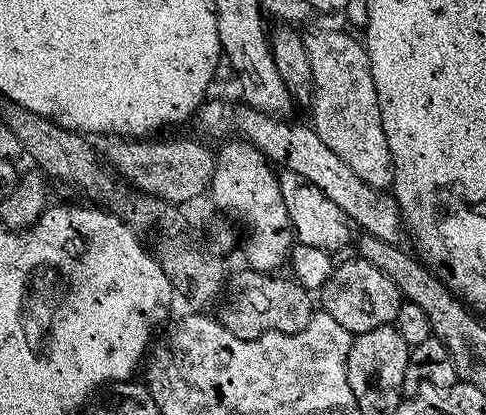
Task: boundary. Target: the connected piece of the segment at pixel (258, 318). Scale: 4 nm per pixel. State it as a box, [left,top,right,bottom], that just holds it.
[219,267,315,339]

